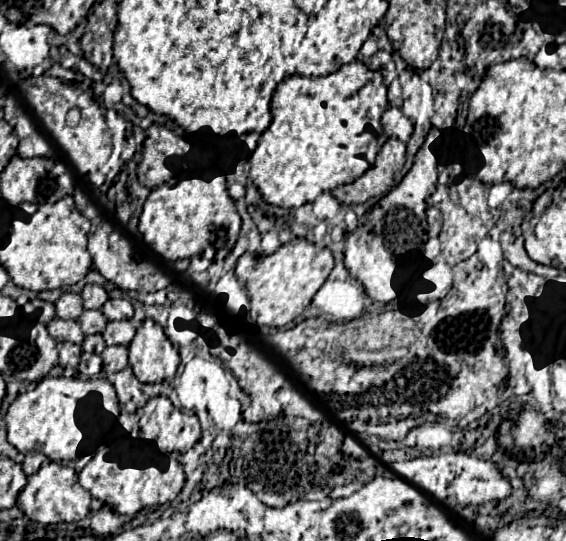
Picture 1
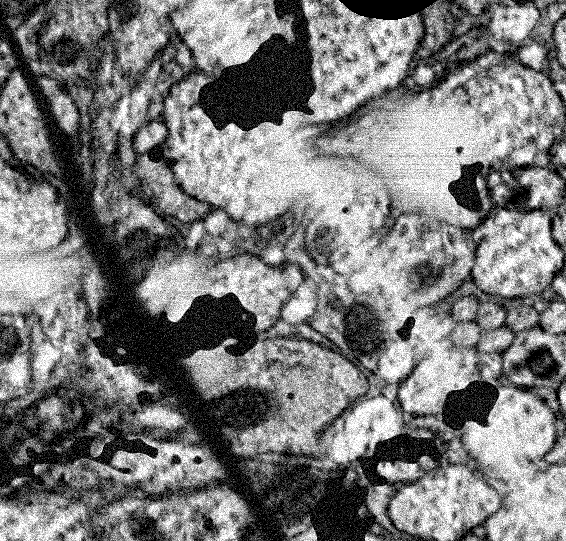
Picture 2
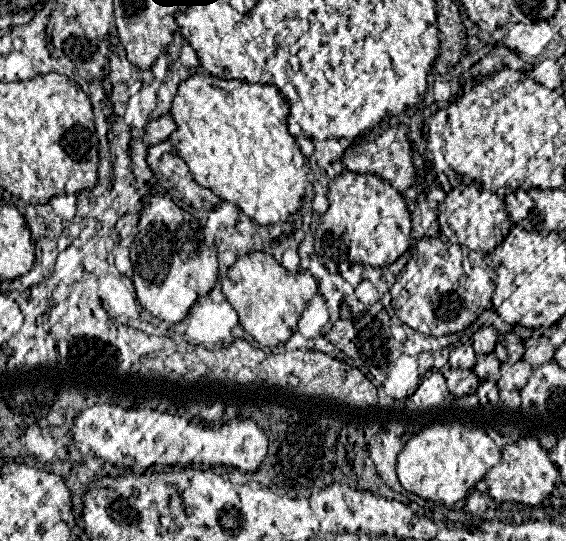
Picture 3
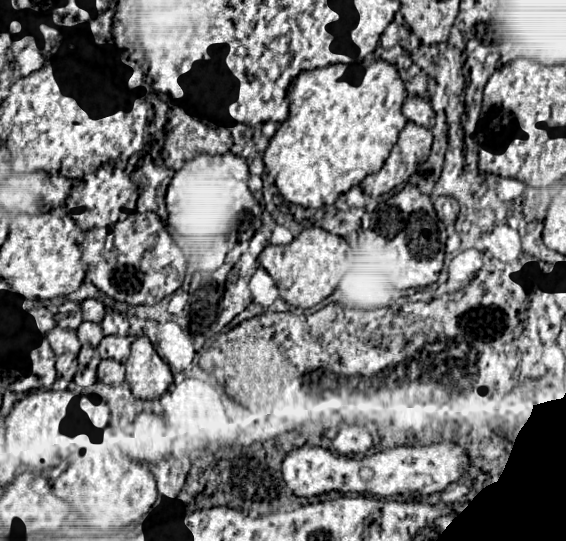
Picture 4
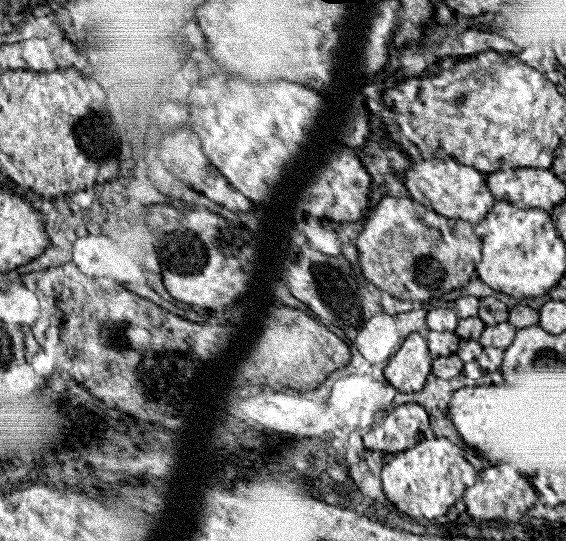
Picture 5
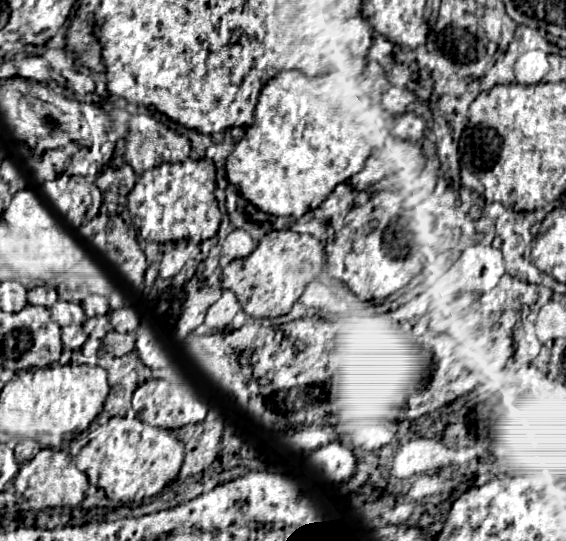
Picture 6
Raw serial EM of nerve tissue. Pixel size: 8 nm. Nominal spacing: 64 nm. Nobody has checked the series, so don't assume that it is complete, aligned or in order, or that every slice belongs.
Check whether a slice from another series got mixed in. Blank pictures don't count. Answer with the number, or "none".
none

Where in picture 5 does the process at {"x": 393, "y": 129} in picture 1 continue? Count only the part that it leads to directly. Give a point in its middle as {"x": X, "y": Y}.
{"x": 171, "y": 115}

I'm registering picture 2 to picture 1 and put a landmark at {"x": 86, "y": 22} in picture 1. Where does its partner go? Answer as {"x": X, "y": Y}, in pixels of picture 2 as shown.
{"x": 451, "y": 3}

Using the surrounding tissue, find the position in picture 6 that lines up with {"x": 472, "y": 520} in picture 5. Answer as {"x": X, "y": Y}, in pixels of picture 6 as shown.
{"x": 79, "y": 505}

